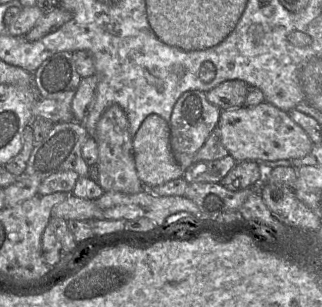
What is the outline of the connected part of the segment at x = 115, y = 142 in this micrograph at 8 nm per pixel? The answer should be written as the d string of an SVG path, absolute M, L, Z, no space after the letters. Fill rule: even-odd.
M113 104L102 113L92 137L98 148L97 183L104 192L112 191L125 194L140 192L144 186L135 167L133 137L129 132L127 116L119 105Z

